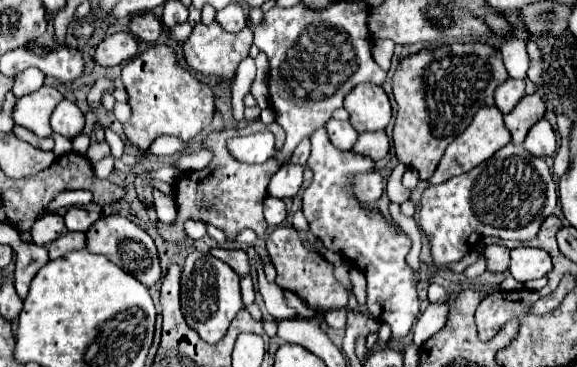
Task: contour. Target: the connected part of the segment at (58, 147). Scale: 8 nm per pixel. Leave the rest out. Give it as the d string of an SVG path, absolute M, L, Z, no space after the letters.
M53 132L52 138L55 143L53 152L56 158L59 158L63 155L66 155L72 152L72 142L70 139L65 138L55 132Z

